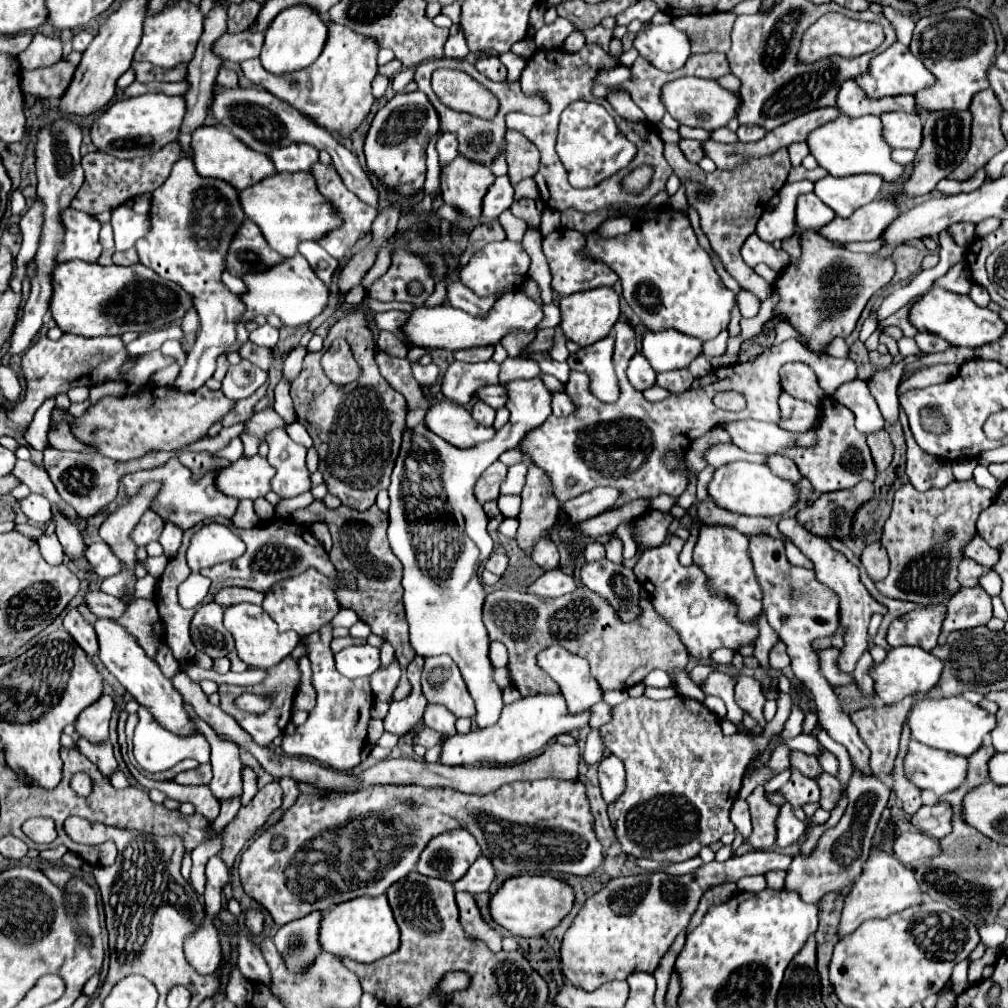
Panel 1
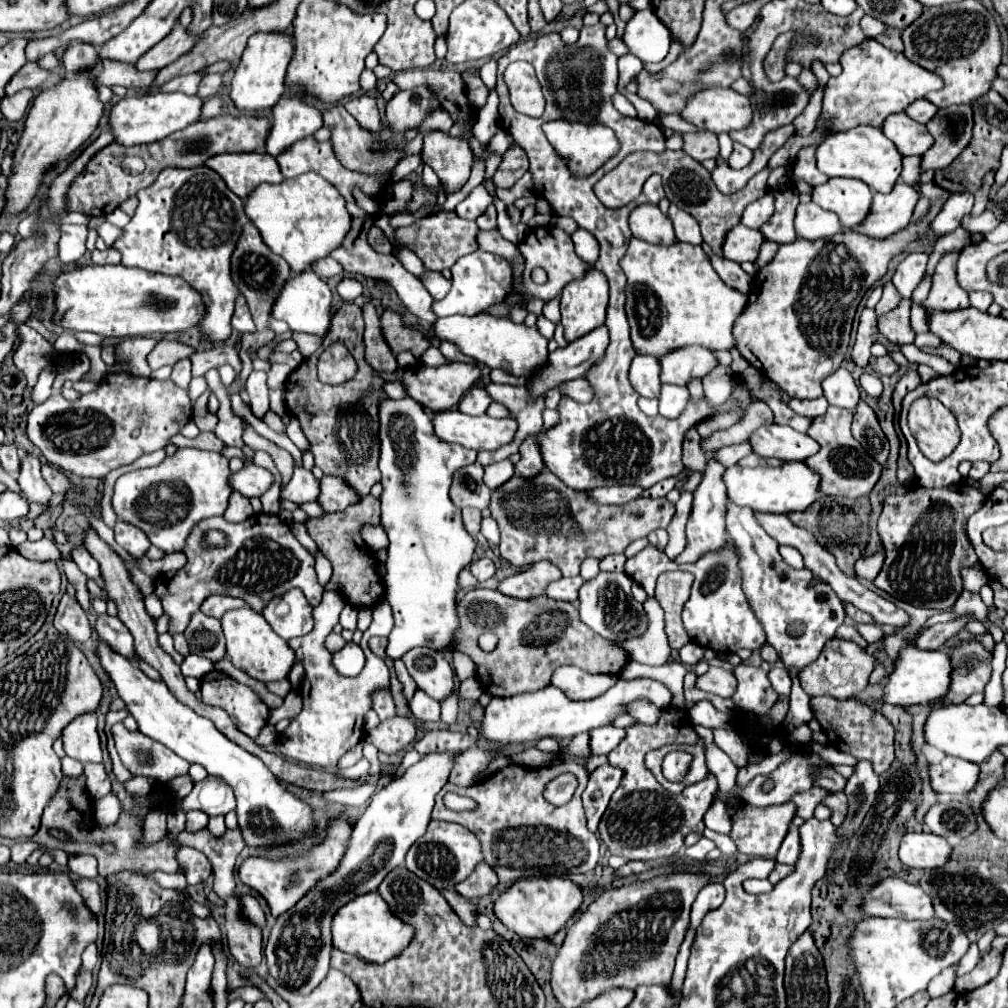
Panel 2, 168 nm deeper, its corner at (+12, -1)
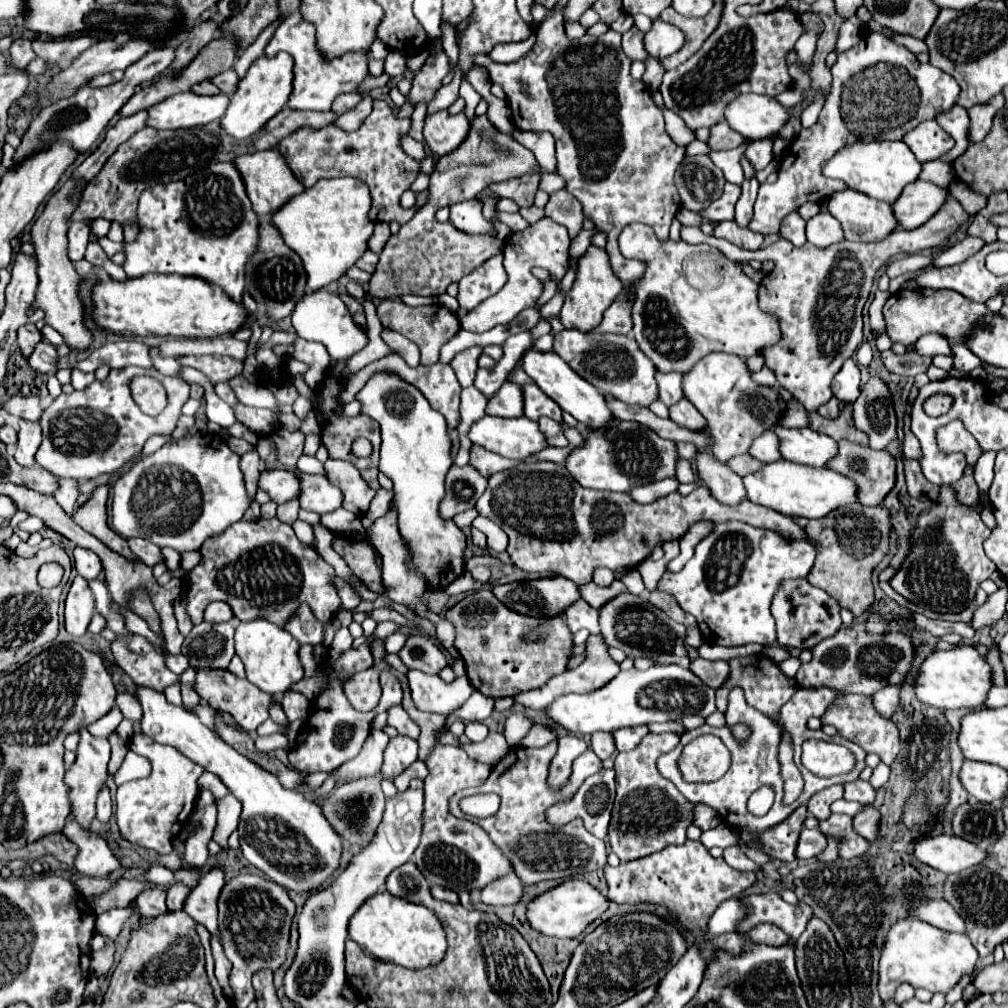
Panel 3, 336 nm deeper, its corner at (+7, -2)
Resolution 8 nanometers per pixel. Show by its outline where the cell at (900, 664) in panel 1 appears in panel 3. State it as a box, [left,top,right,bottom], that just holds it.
[913,644,991,708]

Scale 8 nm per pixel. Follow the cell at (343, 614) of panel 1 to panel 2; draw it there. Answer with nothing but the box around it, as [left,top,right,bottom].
[340,605,356,631]

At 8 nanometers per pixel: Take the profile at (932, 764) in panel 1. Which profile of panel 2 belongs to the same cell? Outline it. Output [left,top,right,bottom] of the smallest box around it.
[930,757,980,795]

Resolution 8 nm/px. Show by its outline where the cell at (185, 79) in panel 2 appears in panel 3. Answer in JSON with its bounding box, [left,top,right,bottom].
[209,70,237,92]

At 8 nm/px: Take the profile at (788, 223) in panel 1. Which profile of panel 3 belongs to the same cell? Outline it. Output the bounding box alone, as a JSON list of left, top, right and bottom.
[779,212,807,246]

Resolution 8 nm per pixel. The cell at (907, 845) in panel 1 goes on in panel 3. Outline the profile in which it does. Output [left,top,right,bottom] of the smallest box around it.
[915,834,985,874]

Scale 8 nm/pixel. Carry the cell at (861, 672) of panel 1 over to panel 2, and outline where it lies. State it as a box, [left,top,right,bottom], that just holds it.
[844,617,883,645]

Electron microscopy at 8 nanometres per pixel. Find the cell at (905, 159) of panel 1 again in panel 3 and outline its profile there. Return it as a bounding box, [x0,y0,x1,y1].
[919,160,953,188]

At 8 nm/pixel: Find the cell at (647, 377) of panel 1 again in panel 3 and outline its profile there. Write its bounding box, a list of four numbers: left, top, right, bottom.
[655,372,683,406]

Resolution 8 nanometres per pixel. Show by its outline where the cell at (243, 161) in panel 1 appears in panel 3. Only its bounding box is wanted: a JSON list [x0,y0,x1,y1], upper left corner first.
[235,150,303,214]

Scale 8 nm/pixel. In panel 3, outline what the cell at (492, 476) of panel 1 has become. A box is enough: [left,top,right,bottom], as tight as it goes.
[441,464,487,518]

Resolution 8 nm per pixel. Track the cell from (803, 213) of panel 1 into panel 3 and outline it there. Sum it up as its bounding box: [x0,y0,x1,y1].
[807,214,841,246]

